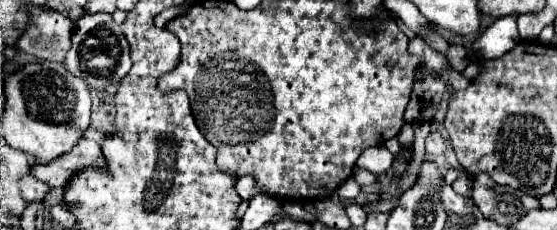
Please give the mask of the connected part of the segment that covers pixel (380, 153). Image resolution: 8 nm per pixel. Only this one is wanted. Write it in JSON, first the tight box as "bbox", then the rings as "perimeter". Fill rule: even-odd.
{"bbox":[356,145,394,175],"perimeter":[[[378,145],[378,147],[366,149],[366,151],[358,157],[356,167],[366,169],[366,171],[370,171],[370,173],[374,173],[374,175],[380,175],[380,173],[388,171],[388,169],[392,167],[392,163],[394,163],[394,155],[392,155],[384,145]]]}

